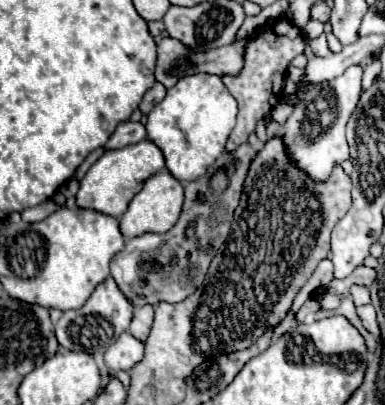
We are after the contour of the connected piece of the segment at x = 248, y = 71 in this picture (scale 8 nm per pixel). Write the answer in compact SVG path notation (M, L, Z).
M280 18L274 24L268 26L268 32L274 38L250 38L246 46L246 64L244 70L238 76L222 76L222 82L230 90L230 94L238 102L238 120L236 126L228 138L226 150L232 152L236 146L244 144L250 136L250 132L256 128L256 122L264 118L268 112L274 110L274 106L282 100L282 82L286 76L286 70L294 56L304 52L304 34L300 28L296 28L290 20Z

